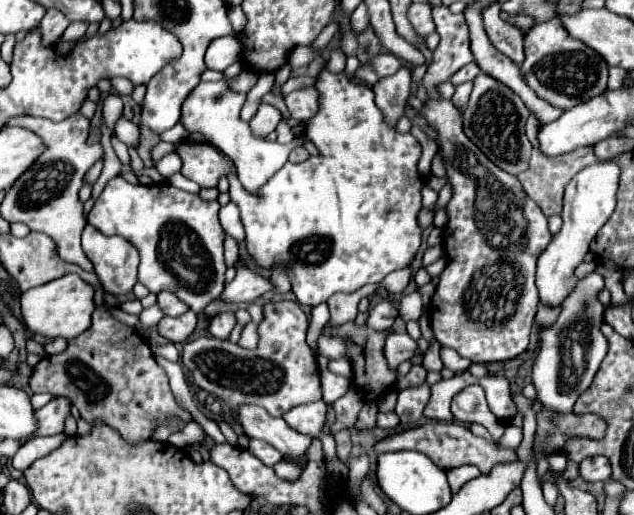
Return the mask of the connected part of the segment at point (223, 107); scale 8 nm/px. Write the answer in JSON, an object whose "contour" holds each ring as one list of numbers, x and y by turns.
{"contour":[[236,62,231,65,231,71,223,72,222,81,200,82,200,85,186,97,186,101,182,105,182,123,190,133,198,131,206,139,210,139,216,147,220,147,234,161,234,167,236,167,242,187,248,193,258,195,260,187,288,161,288,155,294,145,292,143,280,145,280,143,270,143,270,141,258,141,250,133,248,123,240,121,240,109,246,101,246,93,230,91,226,80,229,77,237,76,242,70,242,64]]}

